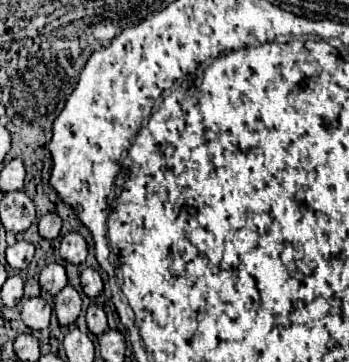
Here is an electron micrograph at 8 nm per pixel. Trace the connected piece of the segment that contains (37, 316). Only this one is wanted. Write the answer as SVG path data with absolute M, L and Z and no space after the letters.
M30 297L22 305L22 321L34 331L48 327L50 313L52 313L52 307L42 297Z

